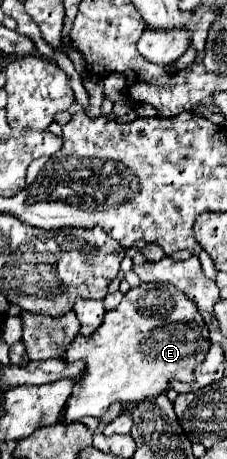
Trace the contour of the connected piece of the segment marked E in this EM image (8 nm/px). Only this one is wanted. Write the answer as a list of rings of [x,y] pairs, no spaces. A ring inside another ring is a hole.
[[[141,282],[141,286],[123,296],[115,310],[105,312],[103,324],[95,334],[89,338],[79,334],[67,348],[67,362],[87,362],[87,372],[79,378],[67,402],[67,422],[77,422],[83,416],[99,418],[117,400],[127,404],[153,398],[165,392],[173,378],[191,382],[209,346],[209,330],[193,300],[169,282]],[[155,314],[165,314],[165,318]]]

